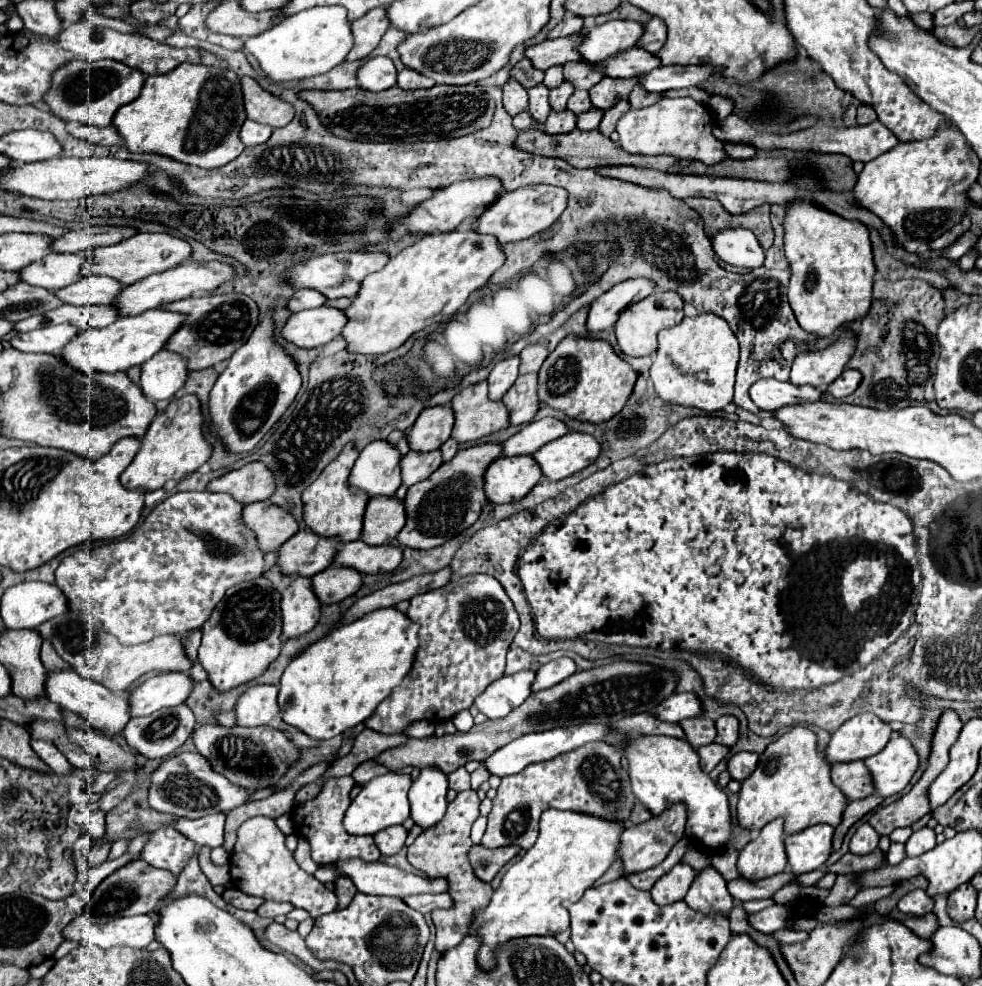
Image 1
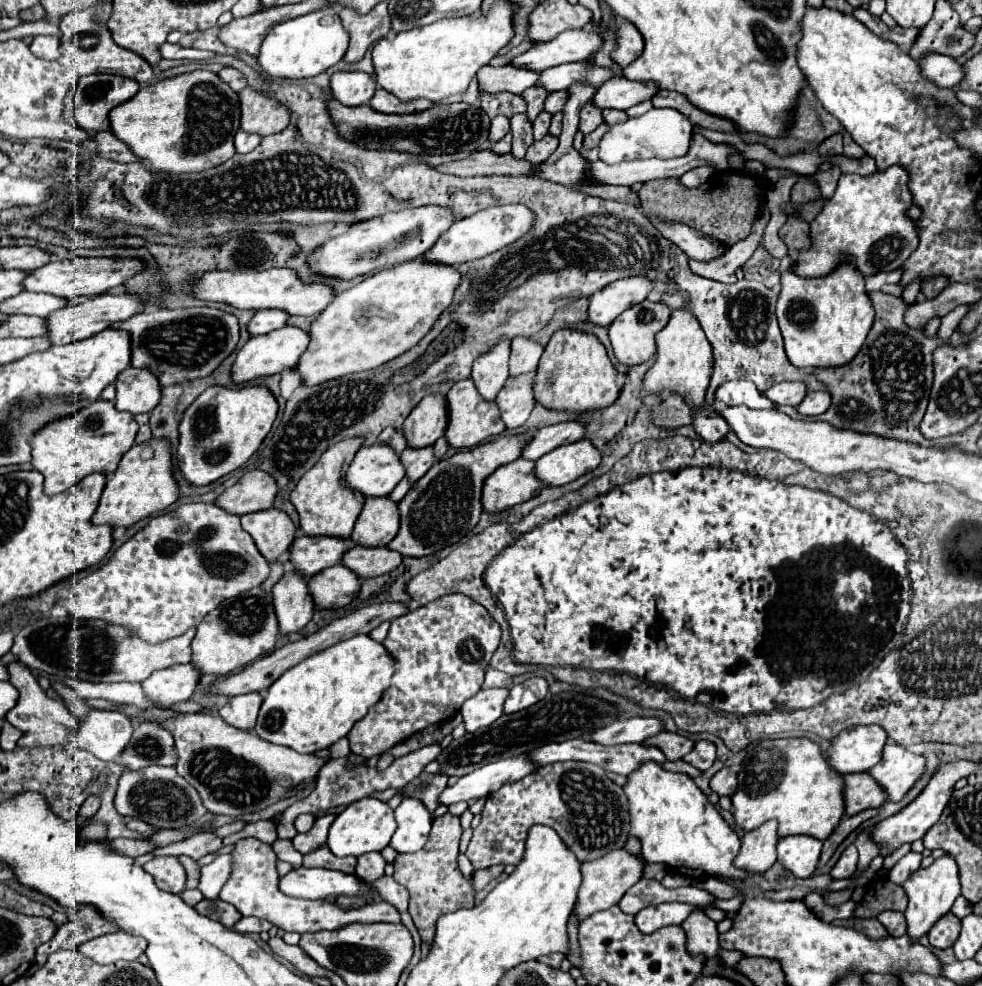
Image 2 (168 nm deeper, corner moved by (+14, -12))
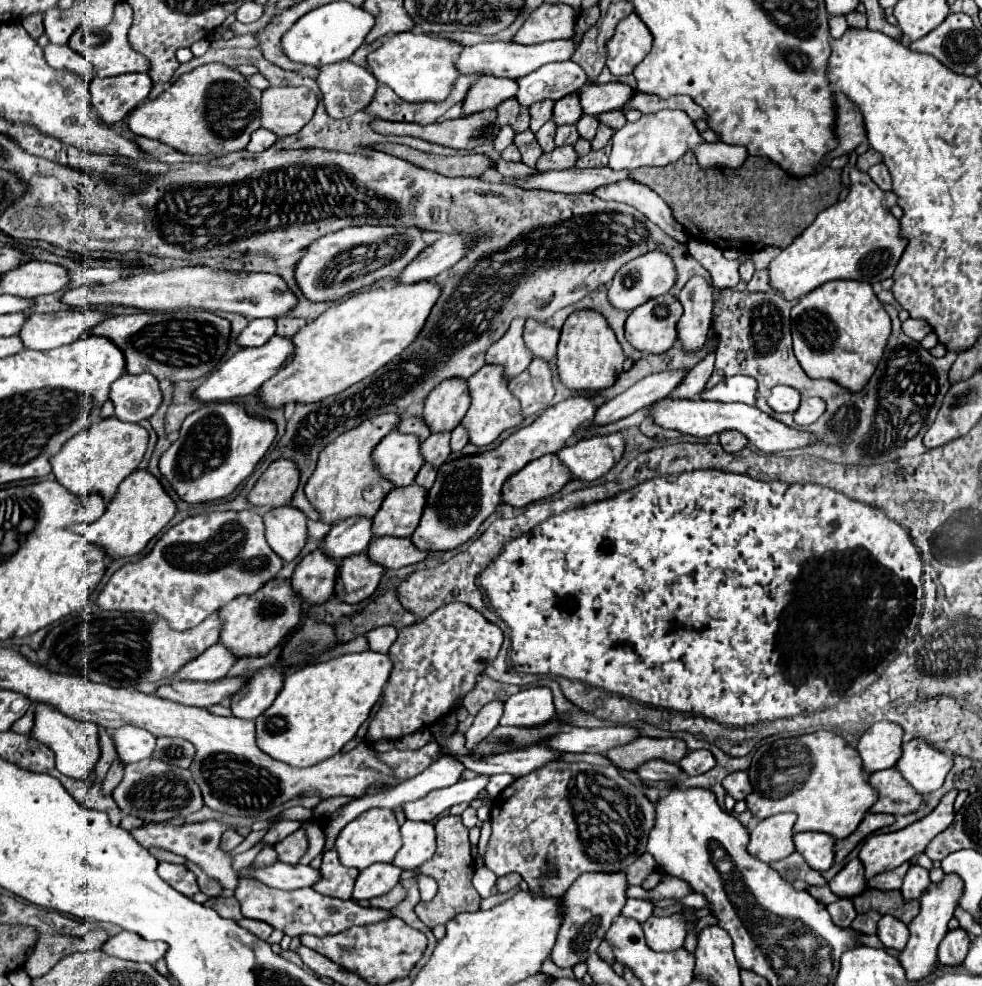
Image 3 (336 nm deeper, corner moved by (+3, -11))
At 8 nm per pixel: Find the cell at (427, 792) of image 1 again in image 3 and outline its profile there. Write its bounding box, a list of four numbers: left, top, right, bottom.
[394,822,436,870]

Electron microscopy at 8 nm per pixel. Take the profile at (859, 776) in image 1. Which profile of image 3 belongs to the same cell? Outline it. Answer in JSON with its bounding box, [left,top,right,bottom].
[870,768,926,814]

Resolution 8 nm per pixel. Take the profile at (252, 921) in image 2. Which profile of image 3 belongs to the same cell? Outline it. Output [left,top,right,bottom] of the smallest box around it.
[238,918,272,940]

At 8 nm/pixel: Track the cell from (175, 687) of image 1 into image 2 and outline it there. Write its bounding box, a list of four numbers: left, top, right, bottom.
[141,665,199,709]

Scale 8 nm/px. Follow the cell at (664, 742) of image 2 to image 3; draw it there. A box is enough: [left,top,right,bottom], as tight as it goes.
[604,738,686,772]

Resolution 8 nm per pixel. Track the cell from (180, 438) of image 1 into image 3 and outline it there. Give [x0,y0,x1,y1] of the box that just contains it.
[74,470,176,560]

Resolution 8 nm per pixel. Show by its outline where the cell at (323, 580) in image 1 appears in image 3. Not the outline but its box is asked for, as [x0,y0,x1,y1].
[336,552,384,604]

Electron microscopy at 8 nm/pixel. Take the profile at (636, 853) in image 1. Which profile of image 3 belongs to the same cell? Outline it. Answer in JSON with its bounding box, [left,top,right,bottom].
[550,872,626,968]

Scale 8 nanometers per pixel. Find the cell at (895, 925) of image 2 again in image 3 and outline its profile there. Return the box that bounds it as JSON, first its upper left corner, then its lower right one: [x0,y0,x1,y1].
[878,916,908,950]

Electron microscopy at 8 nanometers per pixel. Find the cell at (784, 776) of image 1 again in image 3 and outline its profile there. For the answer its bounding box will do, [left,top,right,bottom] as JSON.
[746,730,878,838]

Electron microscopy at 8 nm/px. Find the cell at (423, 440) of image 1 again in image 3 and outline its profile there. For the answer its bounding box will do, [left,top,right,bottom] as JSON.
[422,378,470,432]

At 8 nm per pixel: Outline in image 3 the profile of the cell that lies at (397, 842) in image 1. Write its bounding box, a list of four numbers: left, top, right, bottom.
[352,864,400,900]

